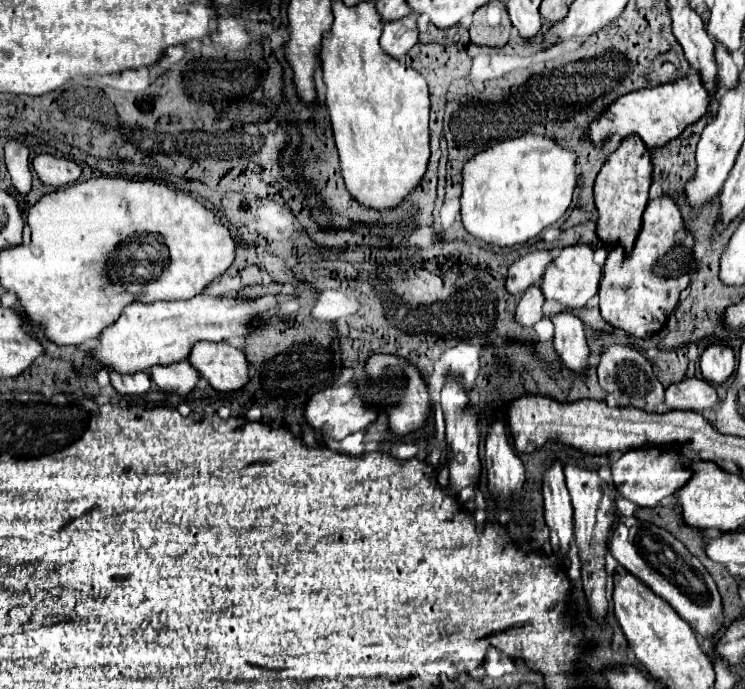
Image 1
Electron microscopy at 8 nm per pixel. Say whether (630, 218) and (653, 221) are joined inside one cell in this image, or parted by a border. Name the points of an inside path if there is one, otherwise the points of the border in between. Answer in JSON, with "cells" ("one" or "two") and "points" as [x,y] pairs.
{"cells":"two","points":[[609,246],[610,244],[621,244],[627,249],[634,247],[634,242],[642,227],[643,213],[649,202]]}

